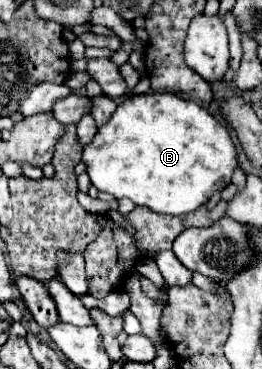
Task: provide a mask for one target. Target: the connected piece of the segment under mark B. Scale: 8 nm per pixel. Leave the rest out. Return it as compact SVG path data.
M146 93L126 97L112 117L98 127L94 139L82 147L82 163L98 191L106 191L116 199L130 199L152 211L168 215L184 215L206 203L214 191L230 183L236 163L236 145L228 131L198 103L182 99L176 93Z

